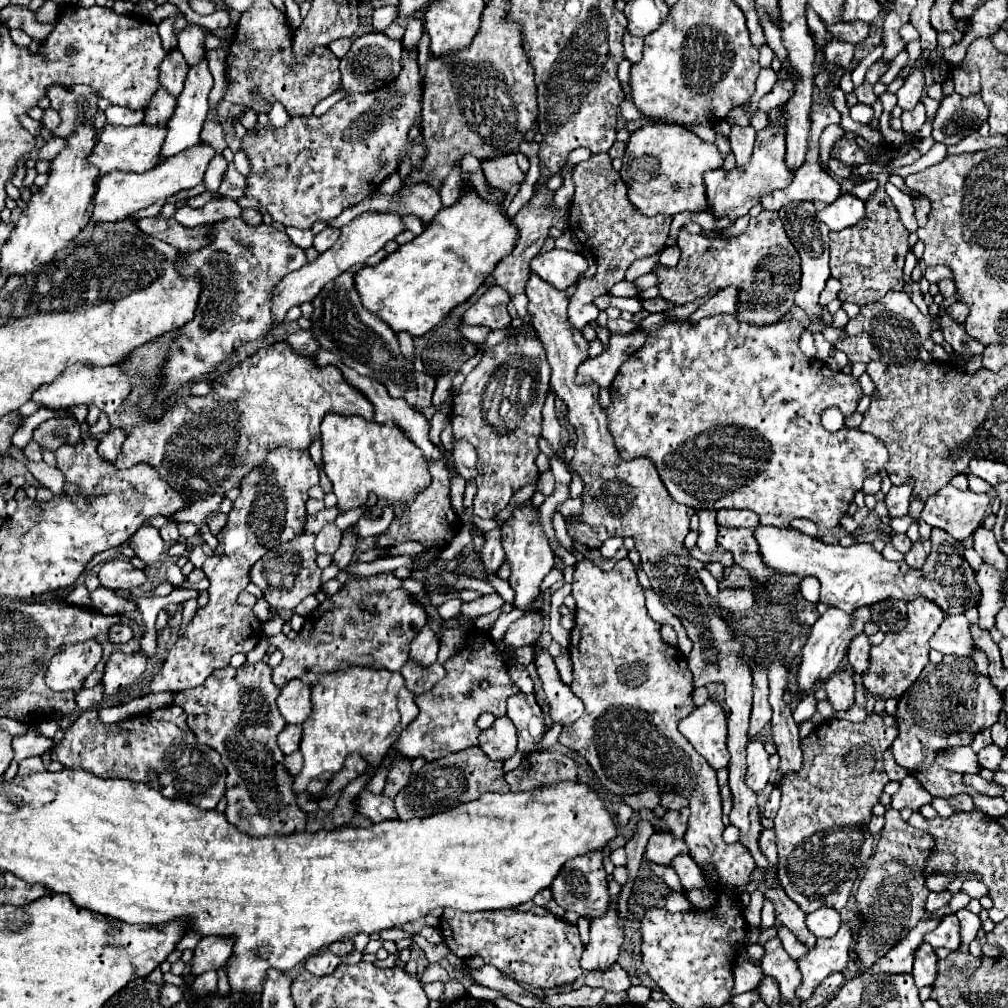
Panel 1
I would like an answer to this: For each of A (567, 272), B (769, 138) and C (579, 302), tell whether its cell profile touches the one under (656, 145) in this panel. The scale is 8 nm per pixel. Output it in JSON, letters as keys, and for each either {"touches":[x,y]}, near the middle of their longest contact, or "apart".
{"A":"apart","B":{"touches":[704,185]},"C":{"touches":[633,203]}}

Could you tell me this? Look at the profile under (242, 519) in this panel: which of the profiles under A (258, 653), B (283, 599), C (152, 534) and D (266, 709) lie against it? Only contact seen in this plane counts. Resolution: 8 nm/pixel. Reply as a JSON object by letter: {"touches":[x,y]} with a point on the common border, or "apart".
{"A":{"touches":[254,646]},"B":{"touches":[271,549]},"C":"apart","D":{"touches":[203,681]}}

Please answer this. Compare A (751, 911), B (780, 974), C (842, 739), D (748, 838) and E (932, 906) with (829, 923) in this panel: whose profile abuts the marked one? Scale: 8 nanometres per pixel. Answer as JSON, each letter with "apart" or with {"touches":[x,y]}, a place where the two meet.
{"A":"apart","B":"apart","C":{"touches":[821,907]},"D":{"touches":[808,928]},"E":"apart"}

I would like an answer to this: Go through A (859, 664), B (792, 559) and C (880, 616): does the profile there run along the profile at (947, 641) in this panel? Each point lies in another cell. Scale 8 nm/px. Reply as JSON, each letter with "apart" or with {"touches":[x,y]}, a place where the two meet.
{"A":"apart","B":{"touches":[954,614]},"C":"apart"}

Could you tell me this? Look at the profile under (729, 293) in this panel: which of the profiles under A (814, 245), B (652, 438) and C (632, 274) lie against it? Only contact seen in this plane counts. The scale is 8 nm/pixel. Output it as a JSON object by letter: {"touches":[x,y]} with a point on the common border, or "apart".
{"A":"apart","B":{"touches":[711,316]},"C":"apart"}

